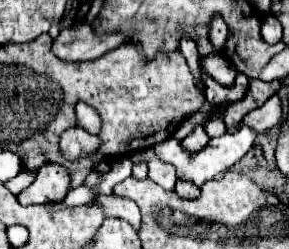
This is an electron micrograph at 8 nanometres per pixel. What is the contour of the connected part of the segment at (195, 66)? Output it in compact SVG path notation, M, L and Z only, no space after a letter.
M182 35L182 39L180 39L180 51L182 51L182 55L186 57L186 61L188 61L192 73L194 73L194 77L196 77L196 85L198 85L198 87L204 87L202 81L200 81L200 63L198 63L197 45L188 35Z

